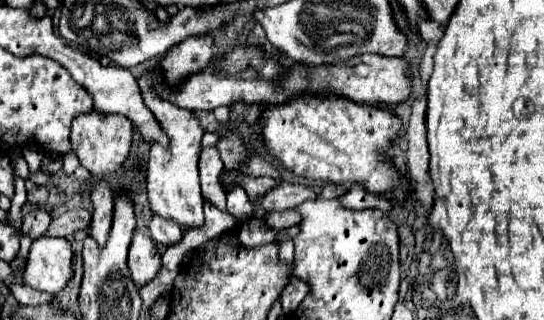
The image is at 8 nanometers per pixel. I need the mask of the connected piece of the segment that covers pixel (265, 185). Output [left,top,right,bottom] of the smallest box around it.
[225,171,277,218]

